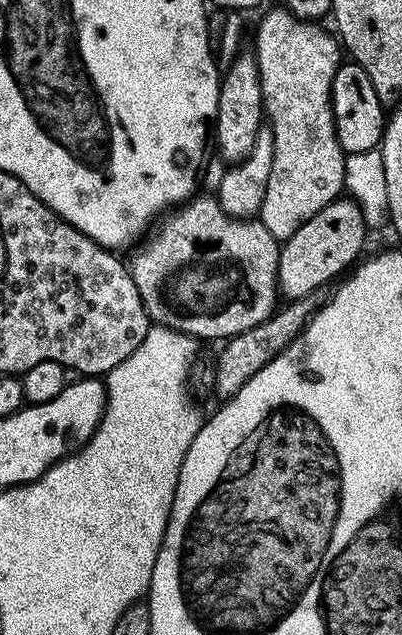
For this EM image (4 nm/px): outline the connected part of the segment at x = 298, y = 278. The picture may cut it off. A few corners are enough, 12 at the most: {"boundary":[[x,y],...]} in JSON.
{"boundary":[[337,199],[283,238],[276,280],[289,302],[357,264],[364,216]]}

